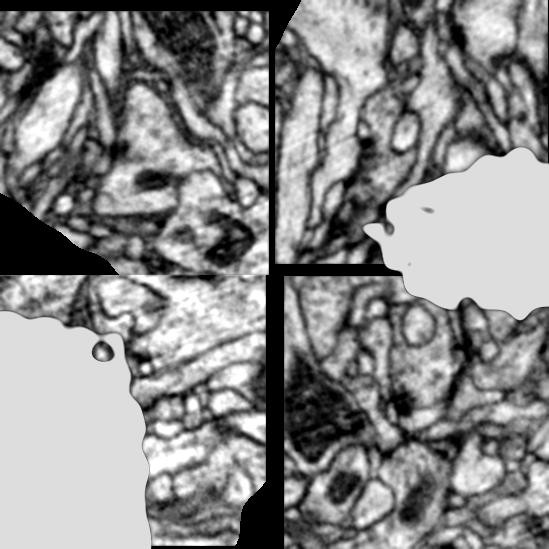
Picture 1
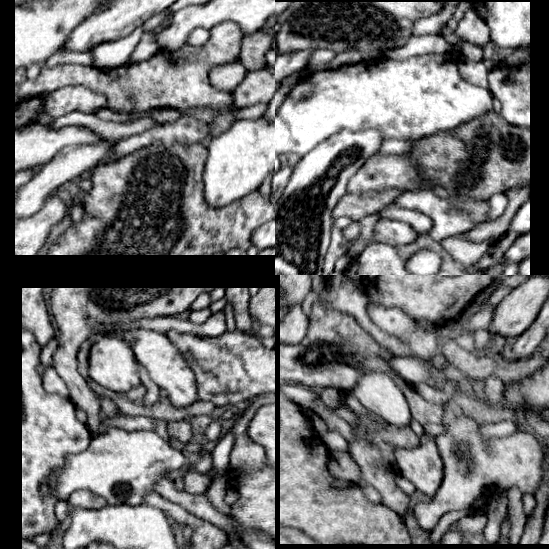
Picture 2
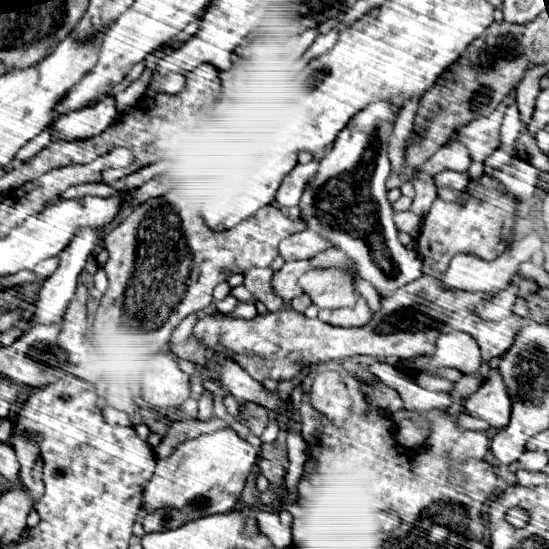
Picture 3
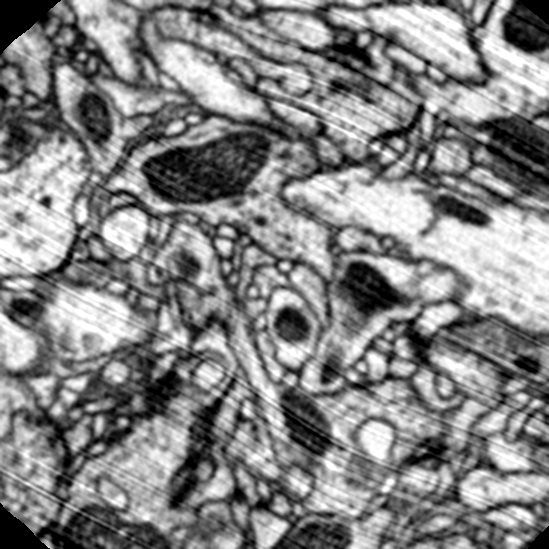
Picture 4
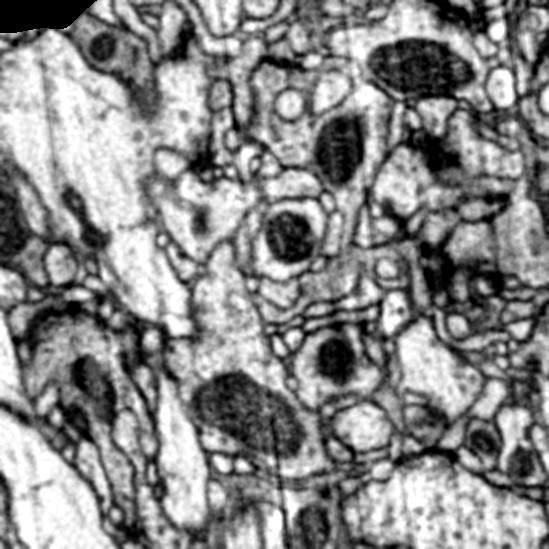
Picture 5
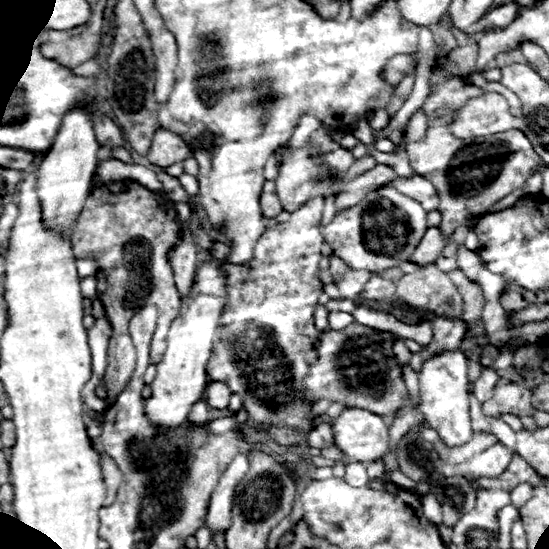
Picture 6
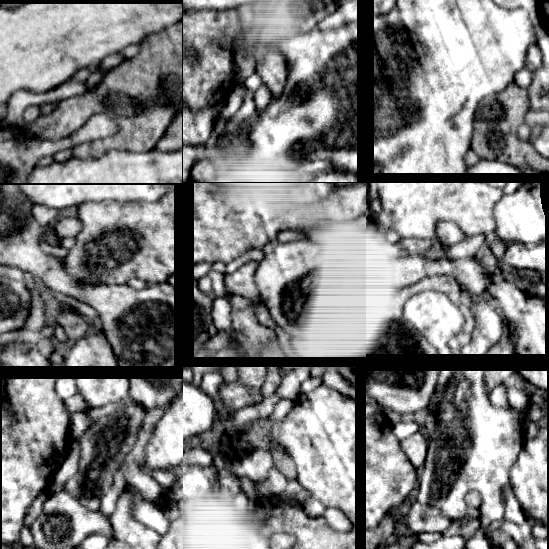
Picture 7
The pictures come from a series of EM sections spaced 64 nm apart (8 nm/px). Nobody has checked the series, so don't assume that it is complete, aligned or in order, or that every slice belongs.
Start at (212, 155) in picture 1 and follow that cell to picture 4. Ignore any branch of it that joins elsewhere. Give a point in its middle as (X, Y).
(91, 114)

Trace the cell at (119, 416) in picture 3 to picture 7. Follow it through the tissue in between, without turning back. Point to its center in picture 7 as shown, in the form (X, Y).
(67, 386)

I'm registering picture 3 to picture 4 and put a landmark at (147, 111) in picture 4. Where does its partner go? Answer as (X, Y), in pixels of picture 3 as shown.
(71, 299)

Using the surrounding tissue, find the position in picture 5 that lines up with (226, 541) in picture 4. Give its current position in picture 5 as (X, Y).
(477, 131)

